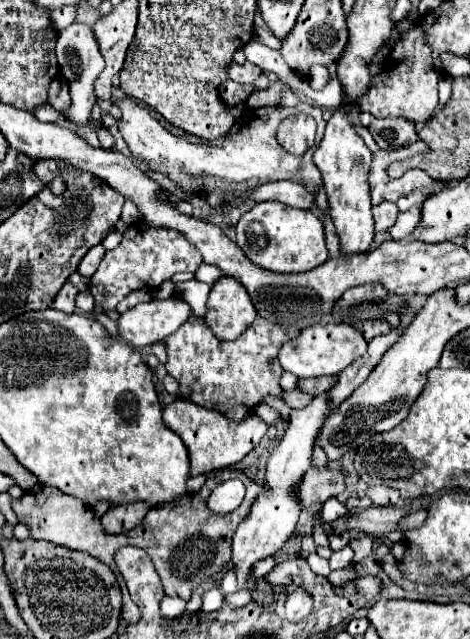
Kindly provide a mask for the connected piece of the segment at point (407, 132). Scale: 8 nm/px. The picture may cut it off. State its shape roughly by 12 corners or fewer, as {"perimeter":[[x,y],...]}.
{"perimeter":[[375,118],[369,132],[383,150],[417,140],[405,118]]}

